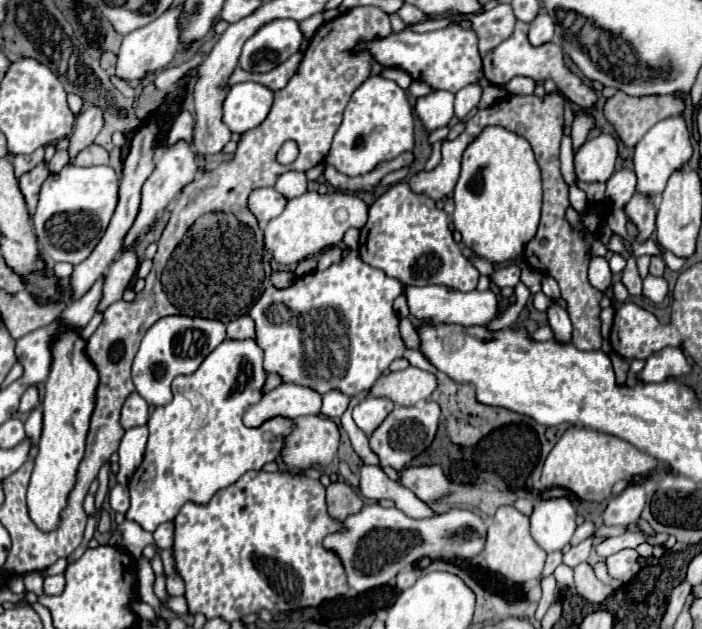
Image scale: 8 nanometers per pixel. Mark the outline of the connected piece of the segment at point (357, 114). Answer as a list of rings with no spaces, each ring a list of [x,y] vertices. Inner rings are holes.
[[[381,75],[369,77],[351,95],[343,123],[335,133],[325,161],[351,177],[369,173],[377,163],[391,161],[397,155],[413,149],[413,127],[413,107],[407,101],[407,93],[395,81]]]

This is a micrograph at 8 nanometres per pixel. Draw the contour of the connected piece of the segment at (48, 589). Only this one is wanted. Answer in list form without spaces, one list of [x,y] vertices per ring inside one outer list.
[[[53,575],[53,577],[45,577],[45,595],[61,595],[65,589],[65,577],[63,575]]]

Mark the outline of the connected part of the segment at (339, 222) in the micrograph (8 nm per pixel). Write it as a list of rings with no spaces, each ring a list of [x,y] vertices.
[[[307,191],[301,197],[289,199],[285,211],[277,219],[269,221],[269,225],[265,227],[265,247],[281,265],[299,263],[303,259],[317,257],[325,249],[337,247],[343,241],[347,229],[361,229],[365,221],[367,205],[357,195],[343,191],[333,191],[325,195],[317,191]]]

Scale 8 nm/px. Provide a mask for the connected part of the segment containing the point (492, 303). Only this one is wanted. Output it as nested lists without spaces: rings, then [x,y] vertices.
[[[427,285],[427,287],[405,287],[407,303],[411,315],[427,323],[459,323],[459,325],[487,325],[497,317],[497,295],[487,291],[455,291],[443,285]]]

